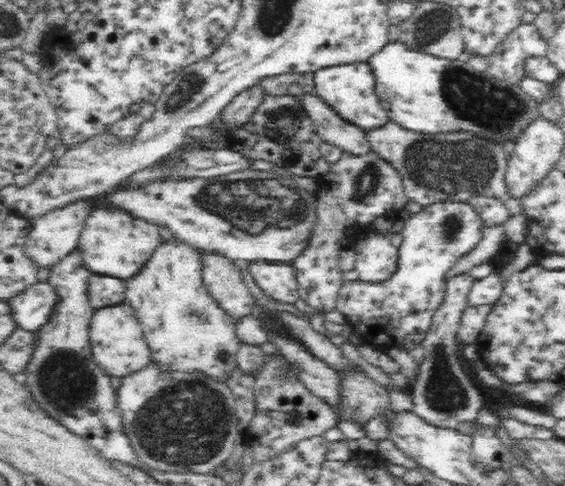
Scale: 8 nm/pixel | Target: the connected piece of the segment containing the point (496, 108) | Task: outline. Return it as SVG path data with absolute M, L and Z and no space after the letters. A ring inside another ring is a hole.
M388 42L368 61L376 74L377 92L389 119L418 133L438 137L454 131L470 131L476 137L509 149L530 124L546 115L543 103L526 93L518 82L478 73L460 55L452 61L410 49L405 43ZM462 121L466 125L472 123L472 127L460 125Z

